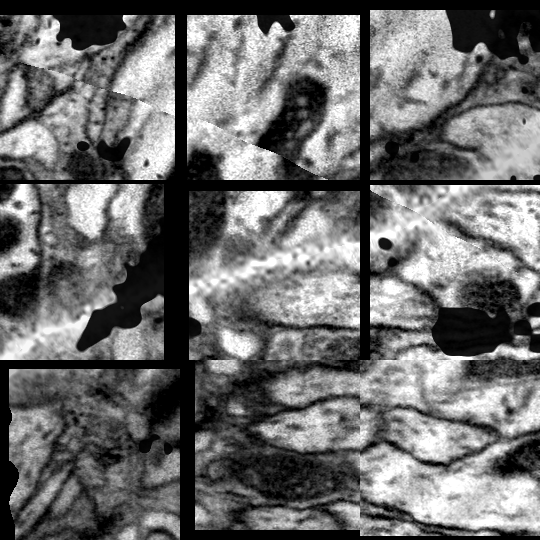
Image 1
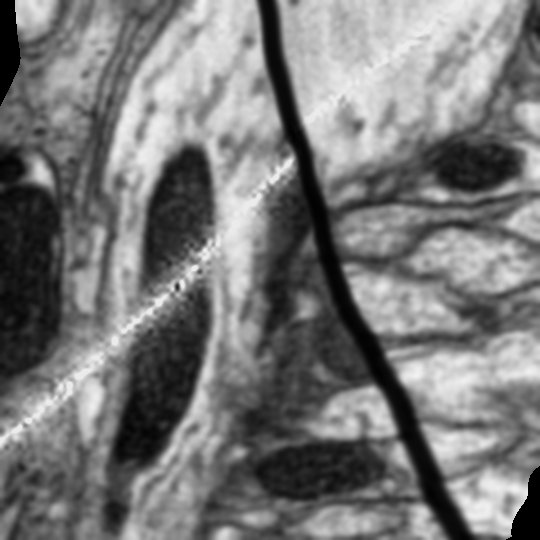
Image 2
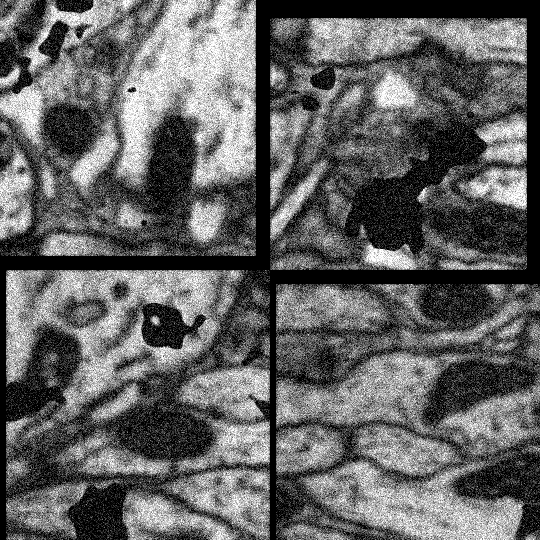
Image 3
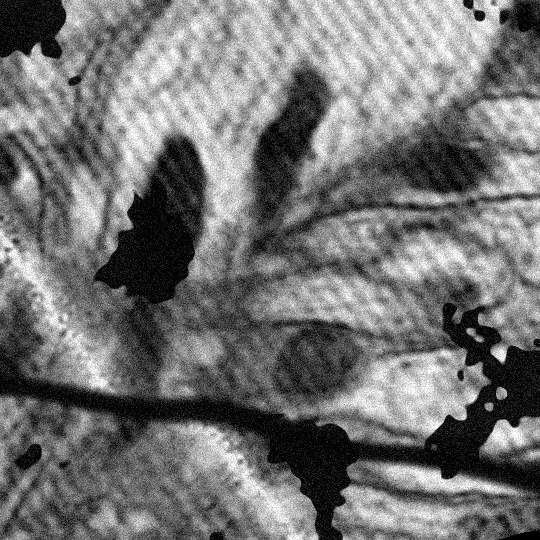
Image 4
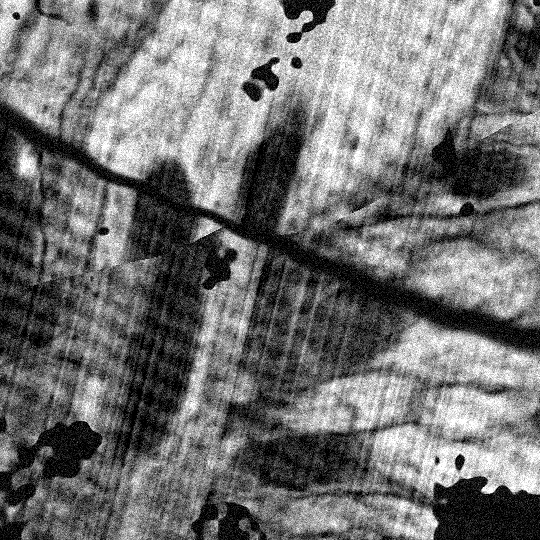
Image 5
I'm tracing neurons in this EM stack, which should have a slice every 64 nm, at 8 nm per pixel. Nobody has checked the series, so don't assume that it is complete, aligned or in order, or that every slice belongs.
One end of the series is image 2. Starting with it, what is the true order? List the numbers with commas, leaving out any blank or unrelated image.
2, 5, 4, 1, 3

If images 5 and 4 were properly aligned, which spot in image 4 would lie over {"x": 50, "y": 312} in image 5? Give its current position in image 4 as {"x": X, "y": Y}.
{"x": 34, "y": 369}

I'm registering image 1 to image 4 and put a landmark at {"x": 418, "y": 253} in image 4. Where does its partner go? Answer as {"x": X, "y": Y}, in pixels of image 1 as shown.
{"x": 456, "y": 257}

